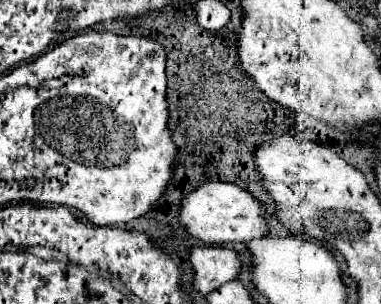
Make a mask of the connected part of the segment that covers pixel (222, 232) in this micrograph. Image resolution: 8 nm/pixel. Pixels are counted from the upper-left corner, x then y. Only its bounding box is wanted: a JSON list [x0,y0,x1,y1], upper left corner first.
[176,183,268,245]

